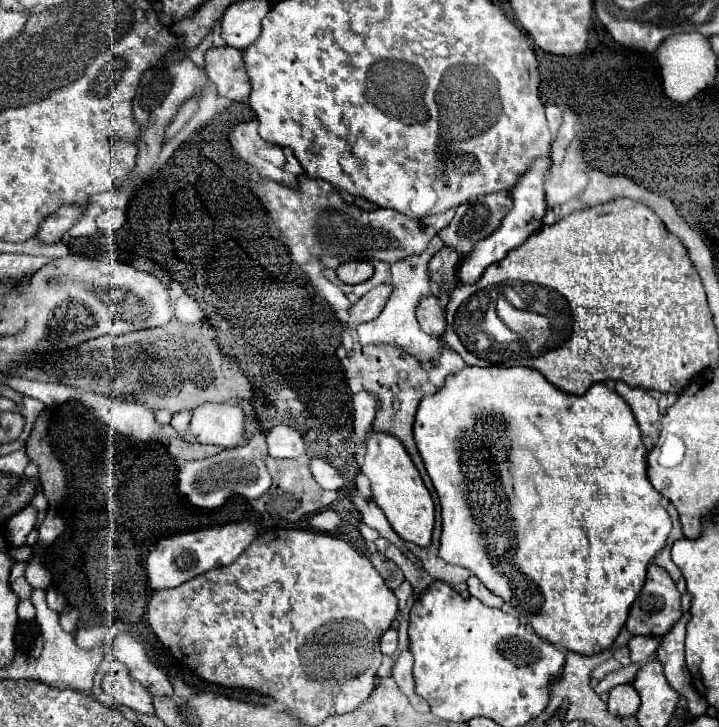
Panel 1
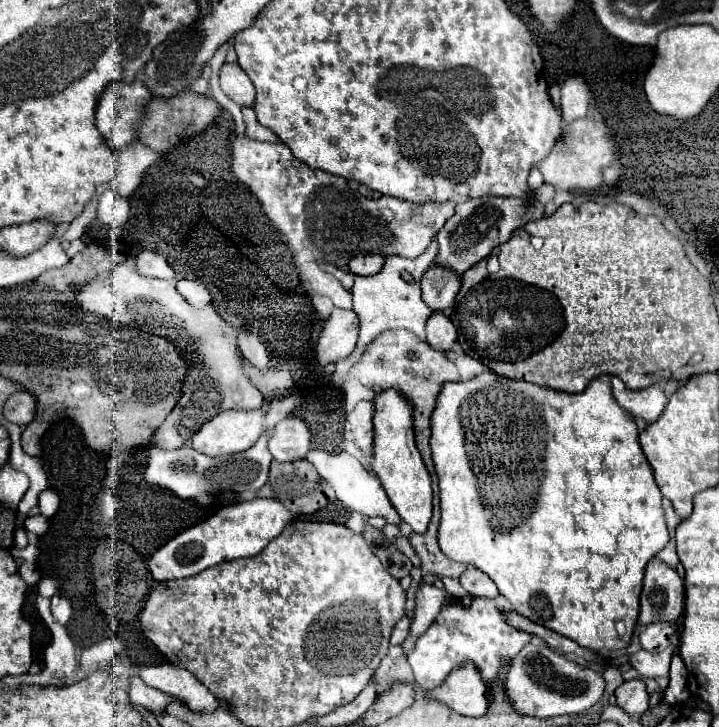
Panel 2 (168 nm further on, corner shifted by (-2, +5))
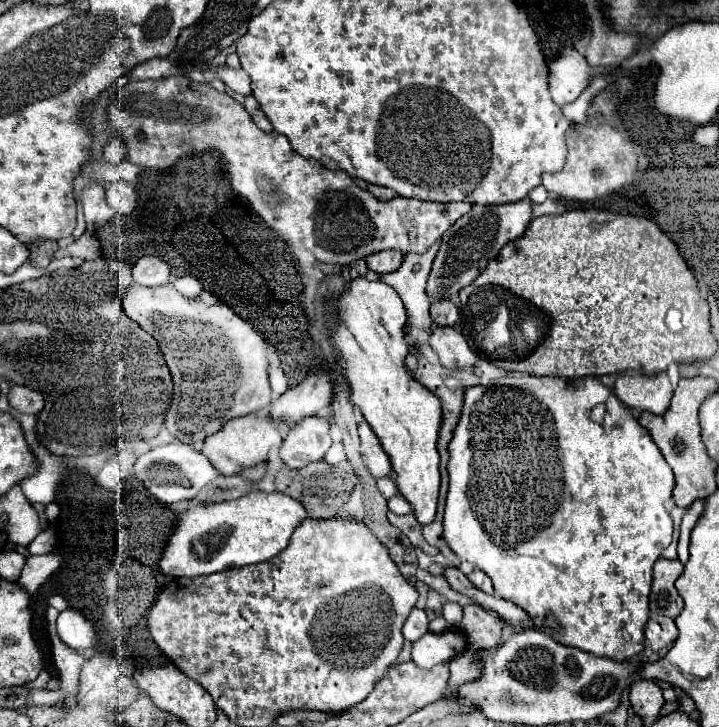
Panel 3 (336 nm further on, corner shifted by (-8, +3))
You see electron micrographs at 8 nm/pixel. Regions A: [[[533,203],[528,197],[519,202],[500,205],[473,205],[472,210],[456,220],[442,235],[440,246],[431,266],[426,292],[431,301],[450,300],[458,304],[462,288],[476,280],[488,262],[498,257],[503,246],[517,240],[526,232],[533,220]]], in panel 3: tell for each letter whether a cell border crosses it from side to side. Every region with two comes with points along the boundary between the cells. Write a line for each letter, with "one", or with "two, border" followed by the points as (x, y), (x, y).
A: one

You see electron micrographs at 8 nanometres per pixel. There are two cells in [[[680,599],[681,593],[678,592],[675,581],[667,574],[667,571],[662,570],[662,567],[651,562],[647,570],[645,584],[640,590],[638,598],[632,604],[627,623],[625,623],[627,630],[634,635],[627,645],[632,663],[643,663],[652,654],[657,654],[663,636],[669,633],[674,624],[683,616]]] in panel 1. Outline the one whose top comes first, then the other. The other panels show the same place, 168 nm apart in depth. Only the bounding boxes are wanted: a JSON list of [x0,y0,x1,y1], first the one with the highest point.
[[625,562,683,637],[627,636,663,664]]

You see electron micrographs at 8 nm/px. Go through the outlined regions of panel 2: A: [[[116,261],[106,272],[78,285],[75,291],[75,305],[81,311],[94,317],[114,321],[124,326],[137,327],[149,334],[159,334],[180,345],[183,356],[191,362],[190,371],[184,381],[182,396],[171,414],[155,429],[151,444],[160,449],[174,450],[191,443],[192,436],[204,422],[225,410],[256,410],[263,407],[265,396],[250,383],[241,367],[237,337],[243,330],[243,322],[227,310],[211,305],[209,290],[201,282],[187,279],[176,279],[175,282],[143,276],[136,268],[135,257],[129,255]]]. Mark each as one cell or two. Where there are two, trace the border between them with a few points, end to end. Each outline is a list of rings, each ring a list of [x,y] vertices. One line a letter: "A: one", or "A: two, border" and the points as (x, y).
A: two, border (174, 282), (175, 289), (192, 306), (201, 308), (210, 305)

